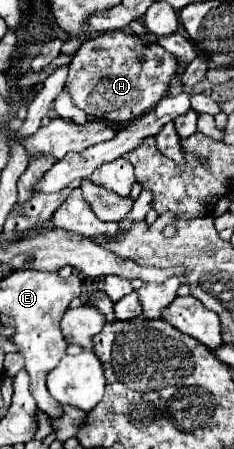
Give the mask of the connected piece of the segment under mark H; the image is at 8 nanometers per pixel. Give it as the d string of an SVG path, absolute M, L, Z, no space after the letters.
M116 30L82 44L70 64L66 90L72 94L74 104L88 116L124 124L152 110L160 98L168 94L172 78L182 72L184 68L178 60L160 44Z

